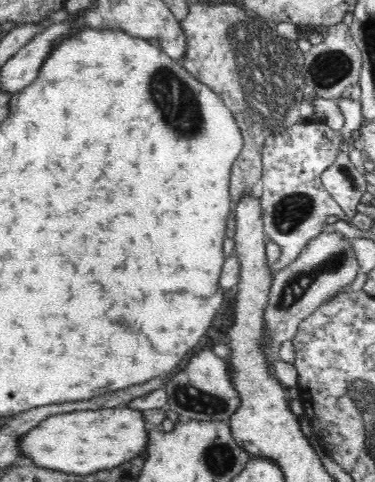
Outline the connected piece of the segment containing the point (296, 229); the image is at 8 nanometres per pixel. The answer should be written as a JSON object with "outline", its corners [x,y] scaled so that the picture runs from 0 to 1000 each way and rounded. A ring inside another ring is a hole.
{"outline":[[[845,251],[787,253],[707,286],[696,315],[688,409],[704,481],[747,515],[749,529],[725,550],[731,560],[787,544],[813,506],[851,490],[875,448],[899,448],[936,463],[936,452],[872,398],[853,367],[899,332],[915,295],[907,272],[883,268],[867,253]]]}

